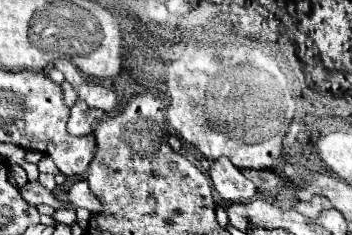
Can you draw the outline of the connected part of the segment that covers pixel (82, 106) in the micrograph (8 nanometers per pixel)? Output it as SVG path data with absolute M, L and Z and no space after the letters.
M78 100L72 110L70 110L70 120L68 120L68 132L72 136L86 136L92 132L96 120L96 110L86 106L86 102Z

